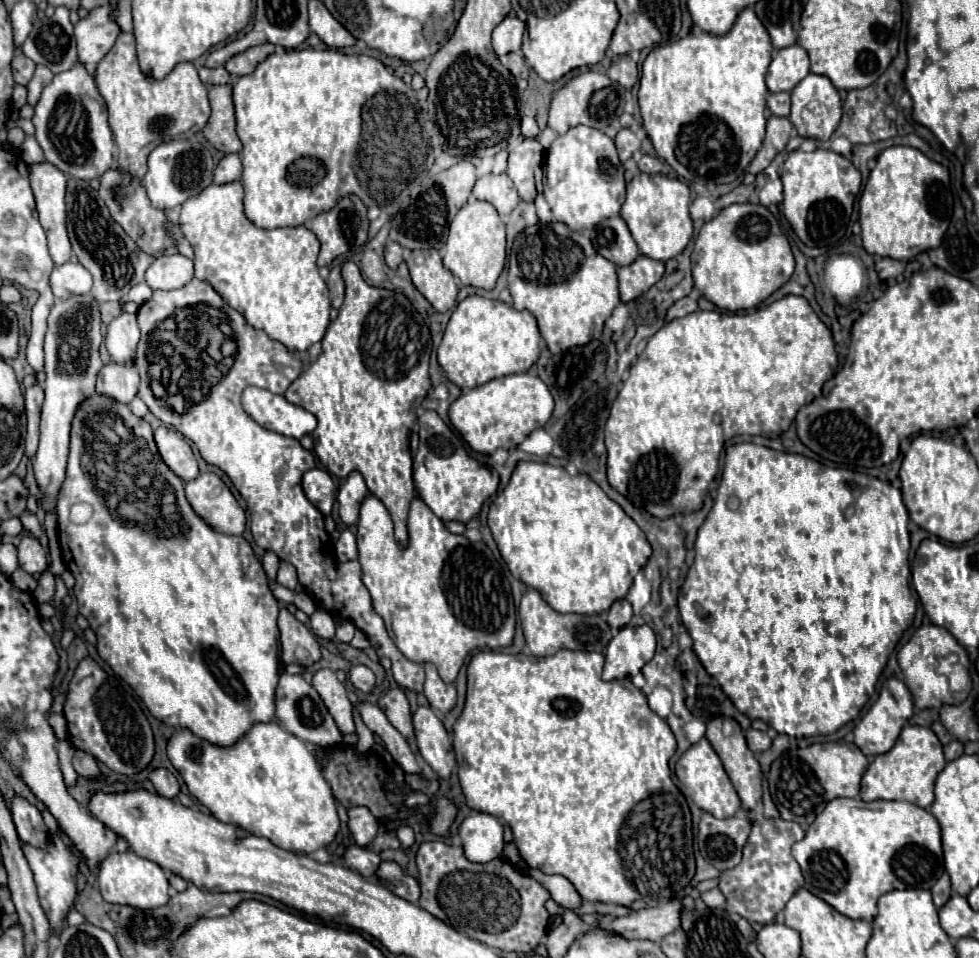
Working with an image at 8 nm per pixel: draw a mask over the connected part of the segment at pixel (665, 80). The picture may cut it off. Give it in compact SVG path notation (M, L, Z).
M745 7L745 11L741 11L735 25L725 35L689 33L675 43L657 45L647 55L639 81L643 127L653 141L657 155L665 159L681 179L687 183L695 183L697 179L731 183L749 167L765 135L766 101L769 95L765 73L771 63L771 51L773 45L767 29L757 19L755 11Z

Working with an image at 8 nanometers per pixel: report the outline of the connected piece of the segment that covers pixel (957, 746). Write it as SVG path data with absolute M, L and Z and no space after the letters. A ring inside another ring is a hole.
M953 739L951 743L947 743L947 745L945 745L945 749L943 749L943 751L945 751L945 759L947 759L947 761L953 761L953 759L957 759L957 757L961 757L961 755L963 755L963 743Z

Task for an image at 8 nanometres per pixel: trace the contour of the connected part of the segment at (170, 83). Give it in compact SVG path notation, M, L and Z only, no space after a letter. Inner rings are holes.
M119 33L111 51L101 59L95 73L97 89L109 111L109 125L119 145L119 165L123 173L143 177L147 171L149 153L163 141L171 141L189 131L201 131L209 119L207 87L201 83L193 63L177 63L177 67L165 77L155 81L151 75L141 73L135 55L133 33Z

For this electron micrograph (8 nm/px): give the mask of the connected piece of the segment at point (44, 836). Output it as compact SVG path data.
M15 795L11 799L11 817L17 827L17 835L23 843L41 847L49 839L49 829L43 823L41 811L21 795Z

